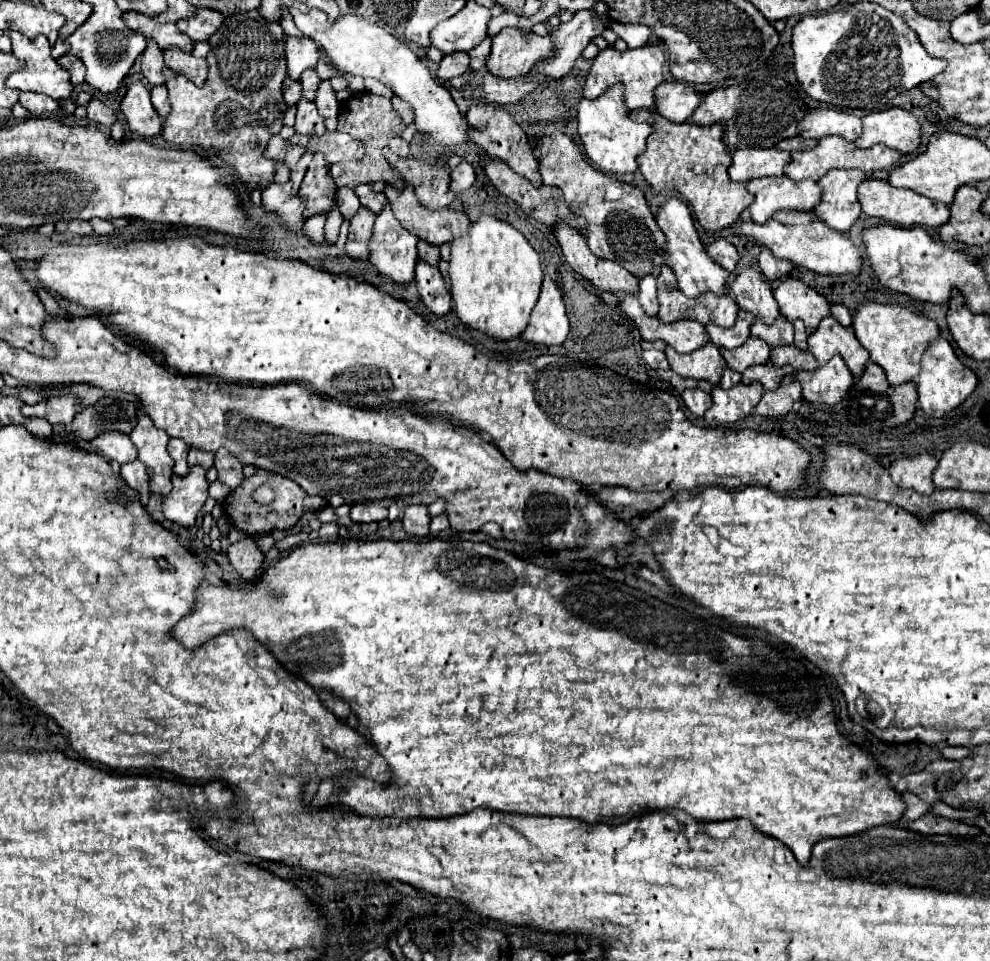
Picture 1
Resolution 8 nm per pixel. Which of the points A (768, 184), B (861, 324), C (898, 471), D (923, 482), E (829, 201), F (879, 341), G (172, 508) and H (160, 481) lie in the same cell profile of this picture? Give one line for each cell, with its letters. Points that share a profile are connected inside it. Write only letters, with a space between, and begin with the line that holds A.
A
B F
C D
E
G
H

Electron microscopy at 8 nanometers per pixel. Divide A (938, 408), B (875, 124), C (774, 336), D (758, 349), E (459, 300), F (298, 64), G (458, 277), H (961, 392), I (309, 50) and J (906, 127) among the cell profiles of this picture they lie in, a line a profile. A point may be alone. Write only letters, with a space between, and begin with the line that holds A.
A H
B J
C
D
E G
F I

